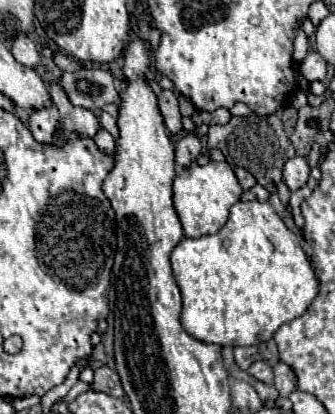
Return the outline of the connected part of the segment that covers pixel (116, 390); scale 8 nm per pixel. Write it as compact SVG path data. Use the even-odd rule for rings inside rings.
M100 366L100 368L94 370L92 388L100 390L100 392L108 392L110 396L116 396L116 398L124 396L124 390L122 390L118 374L112 368L108 368L108 366Z

